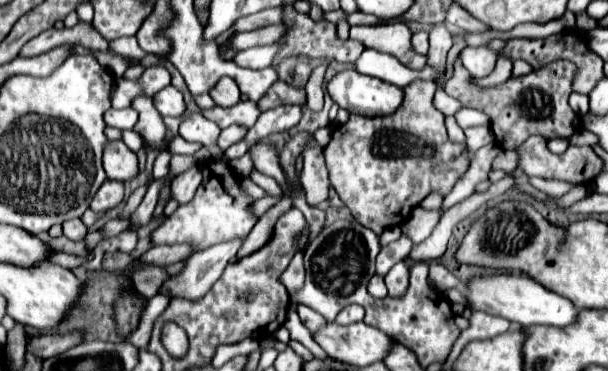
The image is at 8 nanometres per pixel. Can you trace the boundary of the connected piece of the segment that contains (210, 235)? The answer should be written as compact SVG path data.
M213 160L211 172L213 172L213 182L203 182L197 190L197 196L189 204L183 204L177 210L177 214L165 218L151 232L153 246L189 244L193 252L199 252L203 248L209 248L211 244L221 244L235 238L243 240L249 236L251 228L257 224L257 216L251 212L255 200L241 188L241 178L227 162Z

